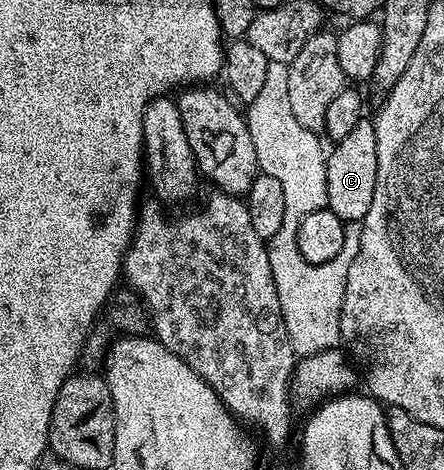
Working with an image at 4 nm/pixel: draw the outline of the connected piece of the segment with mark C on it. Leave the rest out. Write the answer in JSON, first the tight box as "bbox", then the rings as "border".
{"bbox":[325,117,377,221],"border":[[[362,117],[359,125],[347,133],[347,137],[336,140],[332,144],[325,160],[327,169],[327,201],[330,211],[335,212],[340,219],[346,221],[360,221],[365,218],[367,209],[371,209],[371,197],[375,197],[375,173],[377,172],[377,146],[375,145],[374,120],[369,117]]]}

